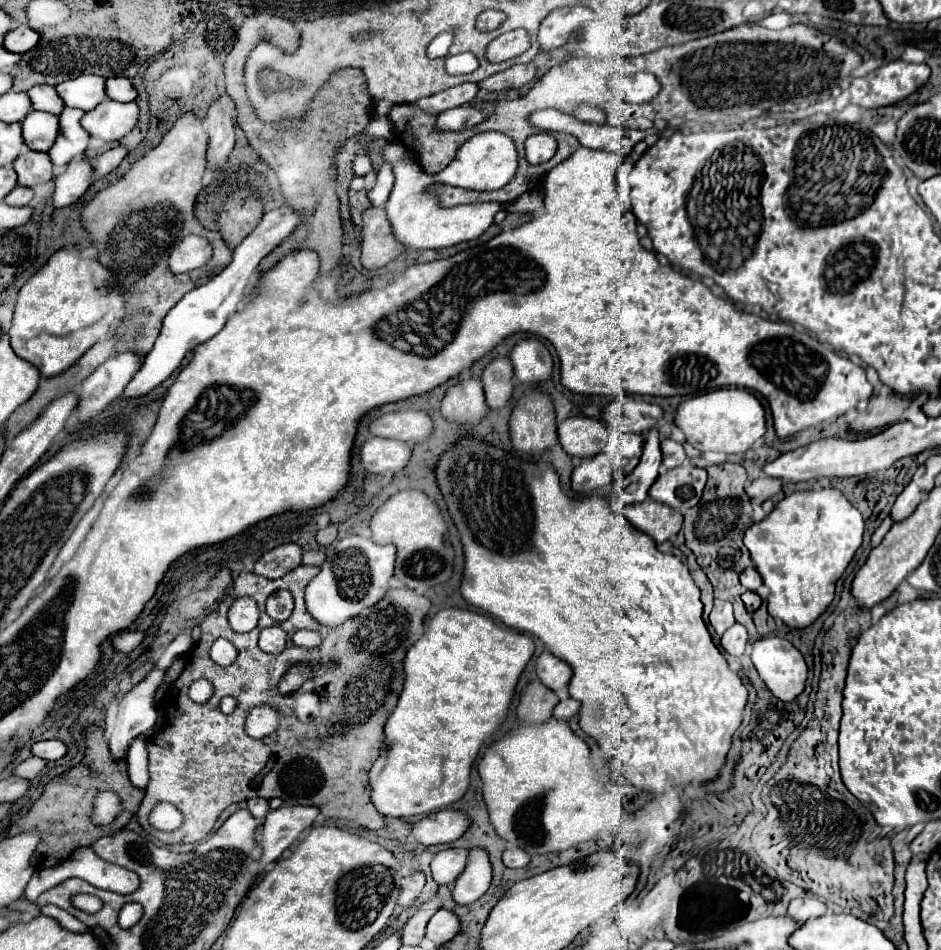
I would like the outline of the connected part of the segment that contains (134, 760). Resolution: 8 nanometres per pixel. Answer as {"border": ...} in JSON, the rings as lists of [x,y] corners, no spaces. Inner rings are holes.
{"border":[[[146,737],[134,739],[128,749],[128,775],[130,781],[144,789],[148,785],[148,751],[146,751]]]}

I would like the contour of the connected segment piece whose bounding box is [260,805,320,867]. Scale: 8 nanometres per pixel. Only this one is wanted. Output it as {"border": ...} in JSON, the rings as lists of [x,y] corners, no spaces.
{"border":[[[280,807],[276,811],[270,811],[270,815],[264,821],[262,827],[262,847],[264,855],[260,859],[260,865],[266,867],[268,863],[274,863],[286,847],[290,847],[298,835],[310,827],[318,815],[318,807]]]}

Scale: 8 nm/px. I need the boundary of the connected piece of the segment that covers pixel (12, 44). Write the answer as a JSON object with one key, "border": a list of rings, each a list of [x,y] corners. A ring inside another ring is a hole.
{"border":[[[22,25],[22,27],[14,29],[14,31],[8,31],[2,45],[4,45],[10,53],[20,53],[20,55],[22,55],[22,53],[30,51],[36,43],[38,43],[38,33],[32,31],[30,27]]]}

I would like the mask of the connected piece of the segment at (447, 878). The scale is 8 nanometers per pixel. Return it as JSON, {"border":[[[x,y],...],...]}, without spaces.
{"border":[[[446,849],[434,855],[432,859],[432,877],[438,885],[450,887],[458,875],[464,871],[468,861],[468,851],[466,849]]]}

